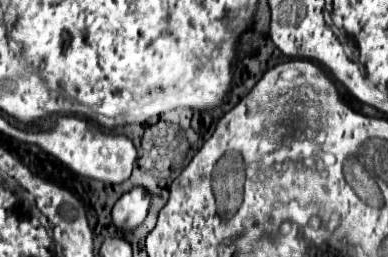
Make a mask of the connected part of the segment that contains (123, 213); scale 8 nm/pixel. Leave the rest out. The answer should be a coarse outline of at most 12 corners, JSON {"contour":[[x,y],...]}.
{"contour":[[133,186],[113,206],[113,222],[121,232],[141,224],[151,198]]}

